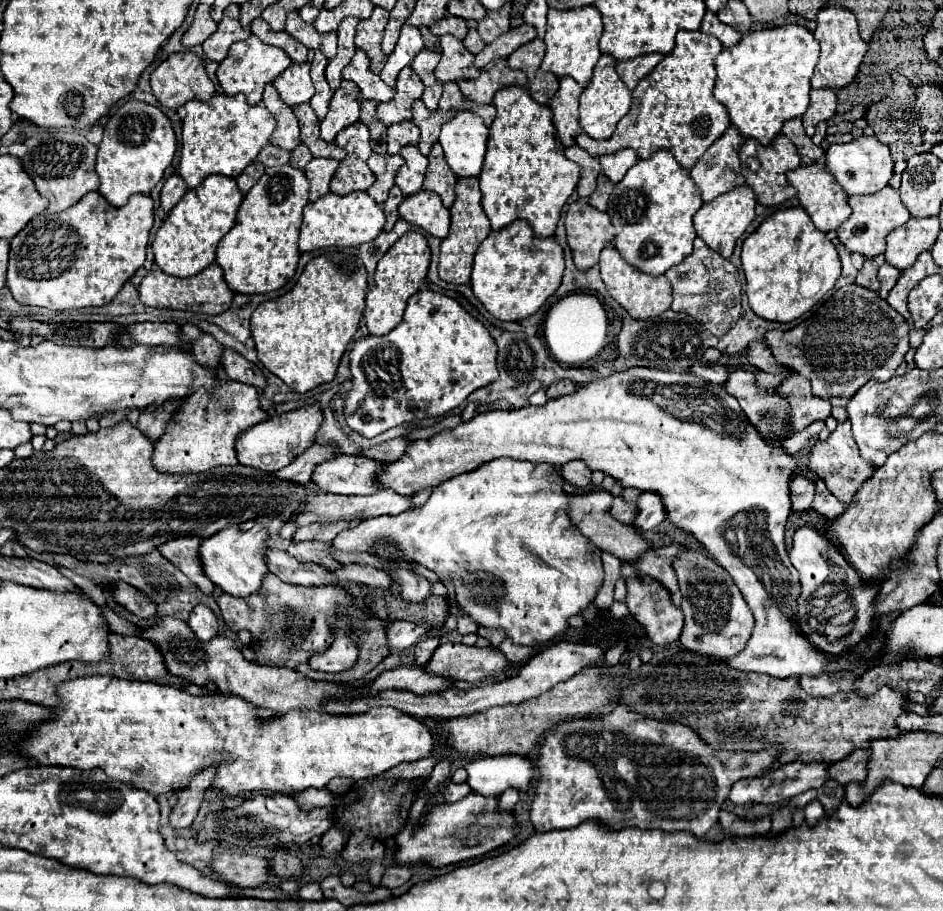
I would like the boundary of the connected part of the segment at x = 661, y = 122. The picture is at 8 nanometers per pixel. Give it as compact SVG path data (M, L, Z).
M679 32L675 48L655 66L655 70L639 80L633 90L631 110L617 124L615 134L609 140L591 140L581 132L575 142L589 154L601 156L621 148L633 148L639 158L651 158L657 150L669 150L683 170L691 170L703 152L729 128L727 108L715 100L715 56L723 50L715 36L697 32Z

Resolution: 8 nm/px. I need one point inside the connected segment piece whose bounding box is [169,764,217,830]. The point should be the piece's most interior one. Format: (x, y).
(183, 814)

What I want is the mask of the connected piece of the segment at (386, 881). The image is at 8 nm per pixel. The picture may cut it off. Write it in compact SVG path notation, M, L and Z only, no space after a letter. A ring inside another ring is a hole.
M391 866L391 868L385 870L381 882L383 882L385 888L393 890L397 886L403 886L411 876L413 876L413 870L409 866Z

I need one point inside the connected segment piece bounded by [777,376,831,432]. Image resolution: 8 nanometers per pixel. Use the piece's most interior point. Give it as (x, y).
(805, 408)

